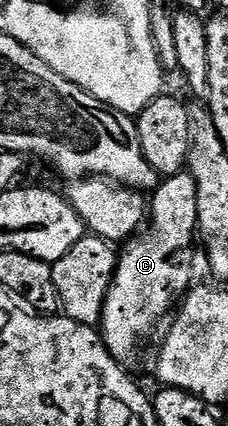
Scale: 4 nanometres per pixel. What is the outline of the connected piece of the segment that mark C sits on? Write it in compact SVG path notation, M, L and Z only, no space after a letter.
M188 170L164 177L148 201L147 227L120 249L99 325L105 348L117 361L131 359L141 344L141 336L151 335L157 323L165 315L168 317L189 291L189 256L185 251L192 246L193 240L195 244L199 232L198 210L199 190Z

